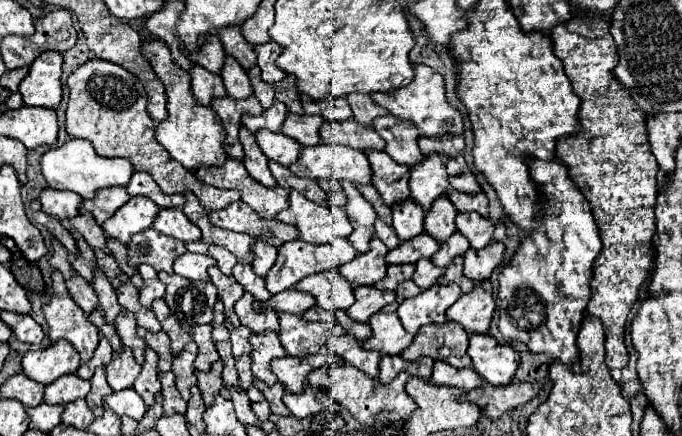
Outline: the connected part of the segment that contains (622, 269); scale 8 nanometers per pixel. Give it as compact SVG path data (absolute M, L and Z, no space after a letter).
M569 20L569 24L561 24L557 32L551 36L553 50L563 62L565 74L571 80L573 92L581 98L579 108L579 120L581 120L581 132L577 136L569 136L559 140L557 146L557 158L563 160L563 164L569 170L569 178L575 182L575 186L581 190L581 194L591 204L595 222L601 230L603 250L597 256L593 264L593 282L591 282L591 300L587 304L587 314L601 320L605 330L605 364L609 368L625 368L629 364L629 352L625 348L625 324L627 314L637 304L639 288L649 278L653 262L655 262L655 244L653 234L655 228L655 200L657 200L657 160L651 154L649 144L649 132L645 126L645 116L641 116L641 110L629 100L629 94L621 86L621 82L611 74L617 66L617 48L613 44L613 38L609 34L609 24L601 24L601 20Z

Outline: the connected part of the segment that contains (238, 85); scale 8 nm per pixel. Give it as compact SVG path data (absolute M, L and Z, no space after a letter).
M229 56L225 58L221 78L223 78L223 84L227 88L227 96L231 96L235 100L245 100L245 98L253 96L253 88L249 84L249 78L247 78L245 70L239 68L237 60L233 60Z

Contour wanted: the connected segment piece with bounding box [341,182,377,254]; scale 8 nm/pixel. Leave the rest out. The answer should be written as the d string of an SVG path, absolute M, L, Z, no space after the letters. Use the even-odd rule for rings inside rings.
M341 182L345 194L347 194L347 206L345 212L349 216L349 222L353 226L351 236L347 238L351 242L351 246L359 252L365 254L369 252L369 242L375 236L373 230L373 222L377 220L377 214L373 210L373 206L357 192L357 188L349 182Z

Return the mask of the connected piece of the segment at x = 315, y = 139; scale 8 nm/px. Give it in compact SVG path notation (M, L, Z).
M287 114L287 120L283 124L283 134L297 140L301 146L317 146L321 144L321 124L323 116Z

